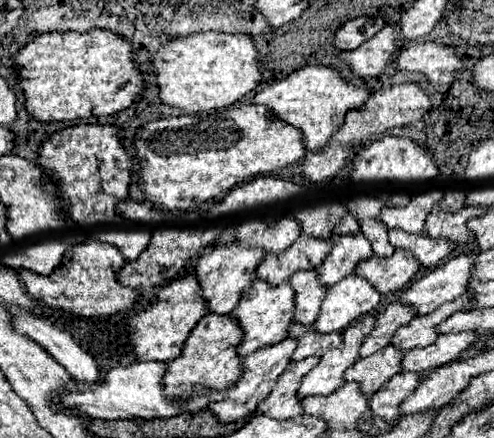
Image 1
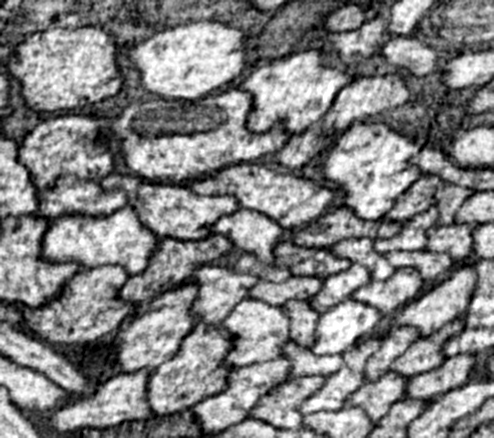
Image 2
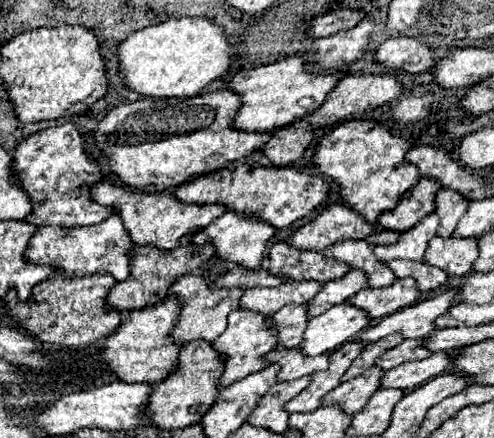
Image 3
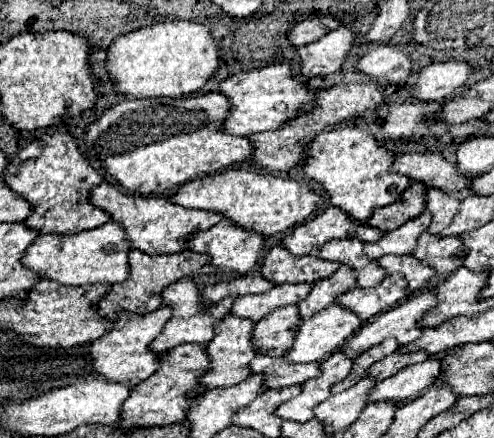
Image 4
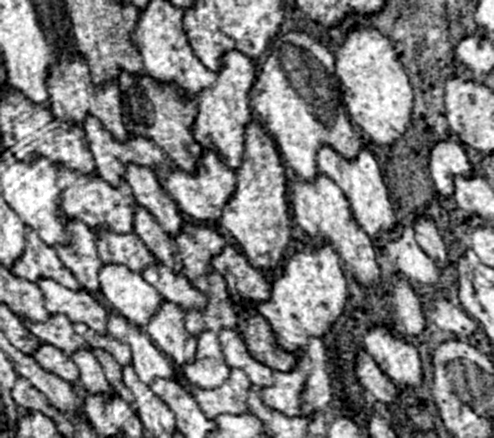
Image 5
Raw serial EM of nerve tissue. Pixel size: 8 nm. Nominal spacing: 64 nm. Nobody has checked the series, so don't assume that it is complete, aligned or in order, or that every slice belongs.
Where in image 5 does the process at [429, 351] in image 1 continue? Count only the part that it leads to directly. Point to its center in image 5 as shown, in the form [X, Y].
[91, 376]

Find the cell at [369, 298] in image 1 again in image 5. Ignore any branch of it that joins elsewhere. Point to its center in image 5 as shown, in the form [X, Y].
[136, 300]

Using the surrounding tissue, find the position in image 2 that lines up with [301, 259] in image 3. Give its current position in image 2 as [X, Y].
[296, 261]

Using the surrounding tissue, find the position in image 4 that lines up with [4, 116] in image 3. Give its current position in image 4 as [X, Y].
[8, 118]

